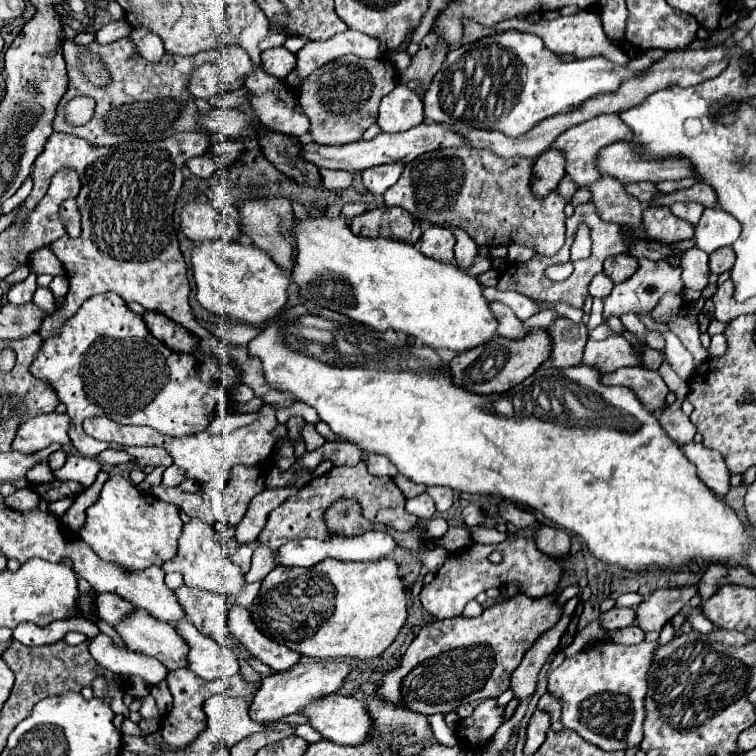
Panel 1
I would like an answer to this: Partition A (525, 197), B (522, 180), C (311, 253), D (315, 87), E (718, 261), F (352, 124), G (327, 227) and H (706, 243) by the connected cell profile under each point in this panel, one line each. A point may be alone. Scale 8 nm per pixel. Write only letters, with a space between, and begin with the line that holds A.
A B
C G
D F
E
H

